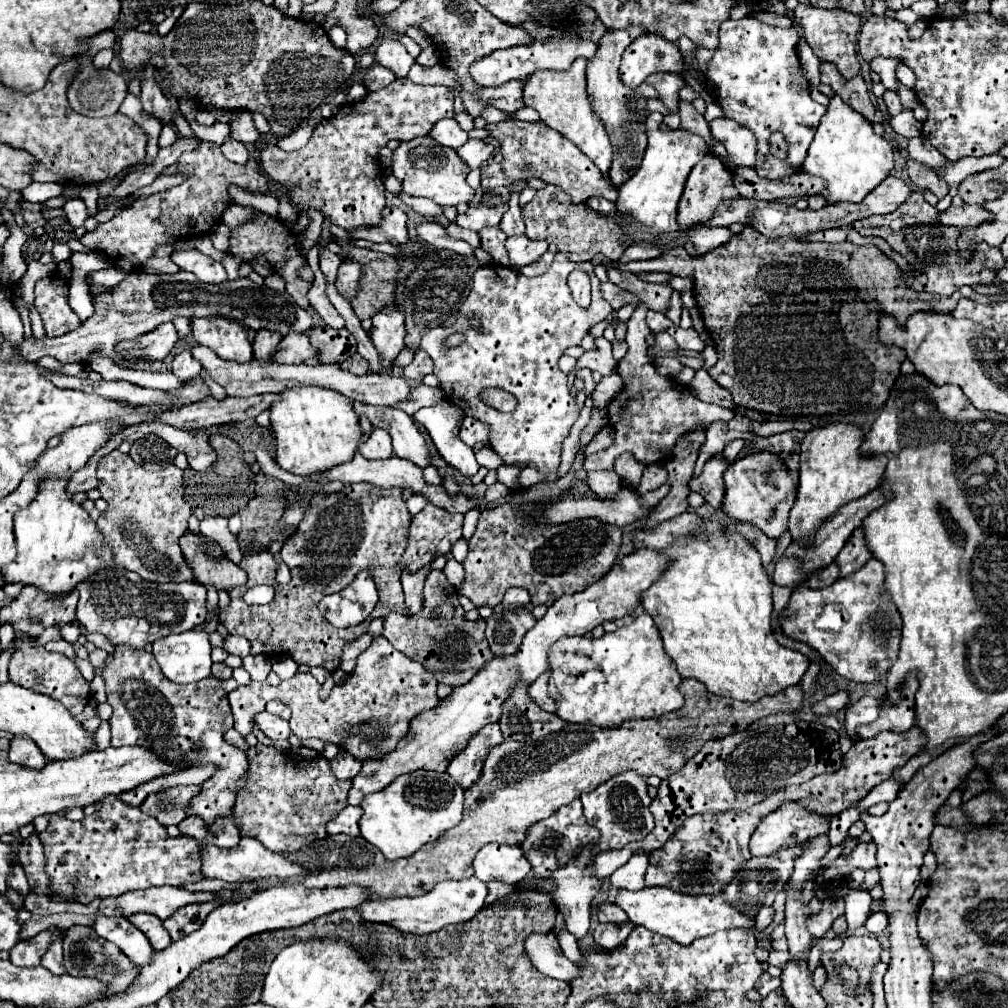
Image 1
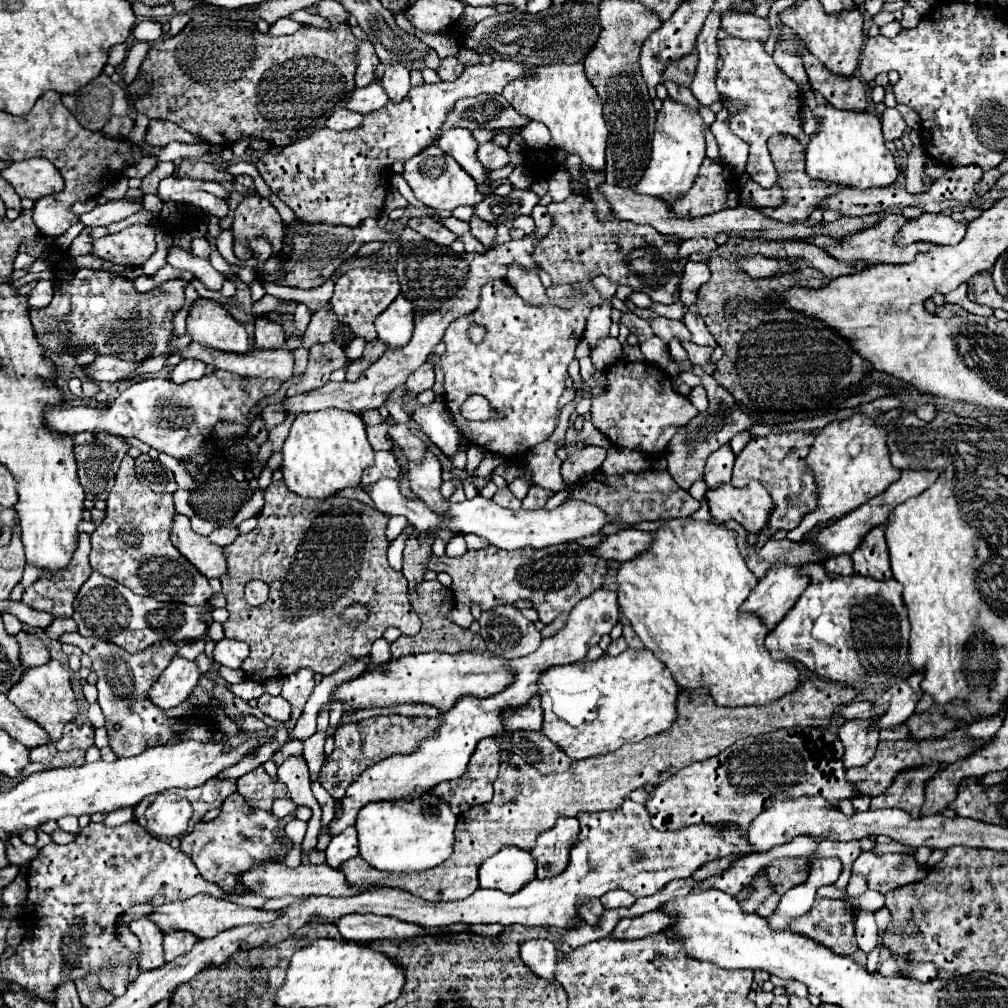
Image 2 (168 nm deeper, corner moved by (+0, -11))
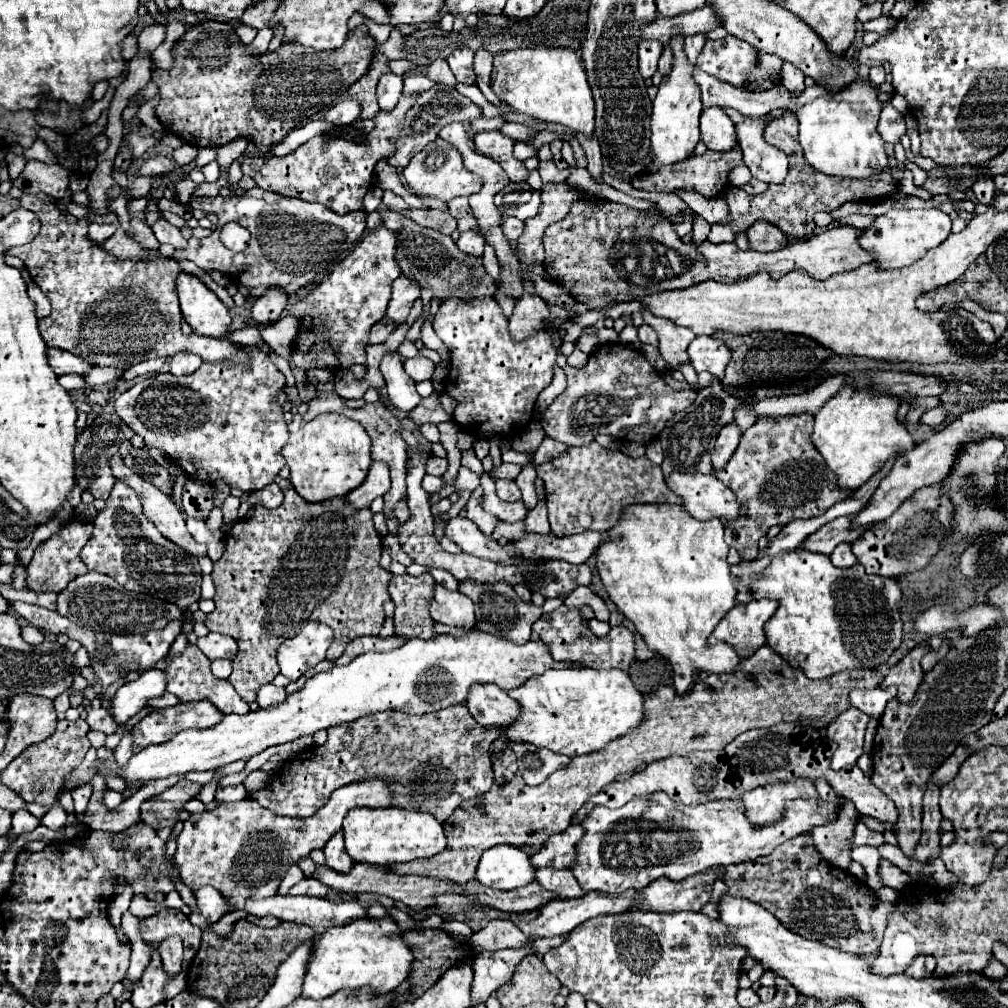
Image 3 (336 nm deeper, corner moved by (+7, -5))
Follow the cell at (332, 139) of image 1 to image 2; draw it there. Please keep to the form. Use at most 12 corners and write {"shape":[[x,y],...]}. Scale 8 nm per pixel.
{"shape":[[465,67],[353,131],[319,129],[257,171],[309,223],[357,227],[388,170],[429,147],[457,99],[531,67]]}

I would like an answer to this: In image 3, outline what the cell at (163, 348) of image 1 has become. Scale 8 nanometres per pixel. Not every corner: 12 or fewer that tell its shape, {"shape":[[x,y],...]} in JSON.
{"shape":[[48,349],[56,375],[84,375],[94,367],[62,349]]}

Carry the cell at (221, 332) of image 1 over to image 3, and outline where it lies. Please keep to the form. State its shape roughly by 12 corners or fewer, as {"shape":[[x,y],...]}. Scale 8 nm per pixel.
{"shape":[[194,275],[176,281],[194,333],[230,333],[228,307]]}

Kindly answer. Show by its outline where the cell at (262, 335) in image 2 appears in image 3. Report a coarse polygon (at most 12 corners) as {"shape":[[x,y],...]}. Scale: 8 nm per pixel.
{"shape":[[266,291],[254,301],[252,319],[260,327],[276,323],[288,295]]}

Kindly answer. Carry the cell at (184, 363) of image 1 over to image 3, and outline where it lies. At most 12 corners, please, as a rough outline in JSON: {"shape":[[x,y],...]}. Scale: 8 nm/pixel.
{"shape":[[176,353],[170,359],[172,375],[190,375],[202,365],[192,353]]}

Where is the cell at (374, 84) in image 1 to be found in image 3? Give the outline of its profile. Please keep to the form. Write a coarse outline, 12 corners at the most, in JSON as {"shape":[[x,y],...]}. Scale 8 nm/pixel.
{"shape":[[346,97],[324,113],[326,121],[350,125],[360,101]]}

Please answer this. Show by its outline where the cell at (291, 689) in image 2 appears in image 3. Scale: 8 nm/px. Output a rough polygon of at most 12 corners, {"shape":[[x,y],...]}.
{"shape":[[308,623],[278,649],[280,673],[292,683],[315,667],[332,629]]}

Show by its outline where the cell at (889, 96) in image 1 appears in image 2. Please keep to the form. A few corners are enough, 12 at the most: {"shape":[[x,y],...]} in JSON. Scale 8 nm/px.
{"shape":[[897,109],[881,115],[885,141],[901,139],[907,123]]}

